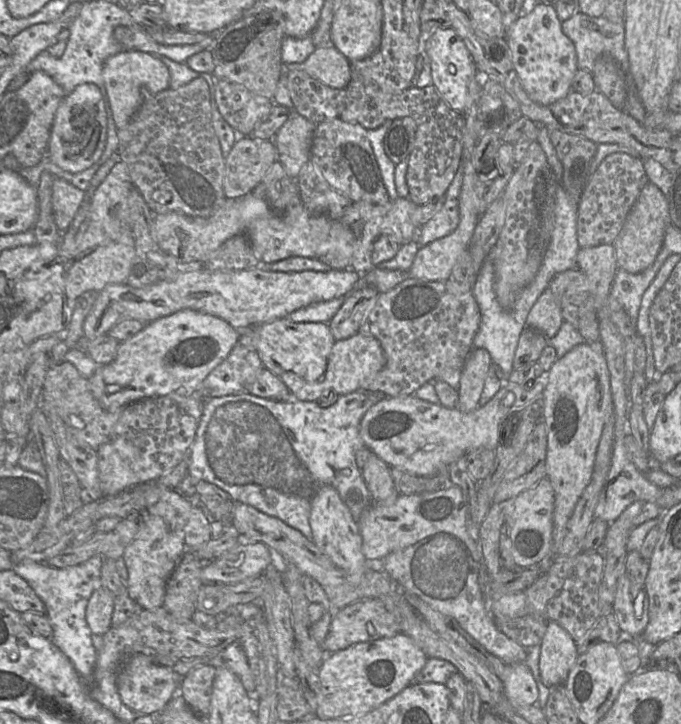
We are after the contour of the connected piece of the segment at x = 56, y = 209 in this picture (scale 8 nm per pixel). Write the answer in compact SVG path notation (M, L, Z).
M54 177L52 183L52 212L54 222L62 232L67 230L75 218L86 192L70 182Z

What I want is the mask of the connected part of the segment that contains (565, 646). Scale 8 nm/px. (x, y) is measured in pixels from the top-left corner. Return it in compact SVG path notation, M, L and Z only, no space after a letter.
M550 621L540 643L540 679L547 687L563 685L579 653L566 629Z

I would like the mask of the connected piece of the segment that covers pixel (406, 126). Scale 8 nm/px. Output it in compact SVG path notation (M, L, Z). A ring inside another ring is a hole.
M410 117L392 120L383 140L387 156L394 164L409 156L415 139L416 123Z

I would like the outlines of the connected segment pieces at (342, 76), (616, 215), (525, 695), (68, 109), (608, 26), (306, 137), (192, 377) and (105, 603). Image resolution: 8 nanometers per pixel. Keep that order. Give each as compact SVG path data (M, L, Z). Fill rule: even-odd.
M332 44L316 47L302 63L284 65L291 70L304 71L332 88L345 88L352 78L350 60Z
M614 152L608 155L588 177L578 200L577 237L580 247L594 247L603 244L612 245L642 188L648 183L649 179L640 156L630 155L625 152Z
M524 662L508 666L503 683L504 693L514 706L537 705L539 690L530 669Z
M94 83L78 85L61 101L52 123L46 158L62 170L77 173L93 165L107 140L107 113L100 89Z
M581 12L575 13L569 19L561 22L564 34L574 43L577 54L578 69L592 72L595 61L602 55L612 57L628 74L628 54L625 49L624 24L615 24L604 17L593 17Z
M290 111L288 119L272 139L277 160L293 179L296 179L303 165L311 160L310 150L315 127L314 122Z
M183 309L147 323L142 330L120 342L113 361L98 365L88 379L89 387L100 405L107 411L118 411L144 398L175 394L190 396L198 390L209 373L219 365L236 345L240 332L227 321L207 313Z
M107 588L96 589L86 607L86 621L94 634L103 635L112 627L115 595Z

